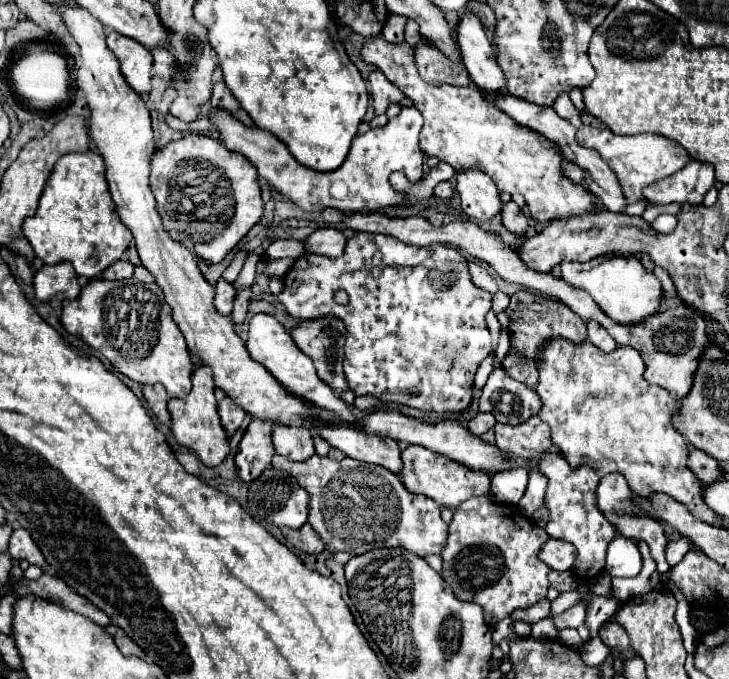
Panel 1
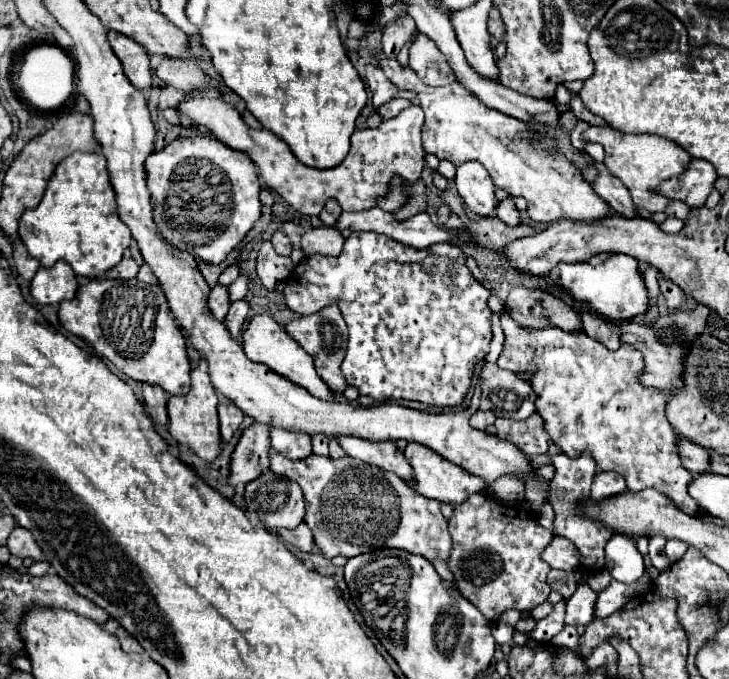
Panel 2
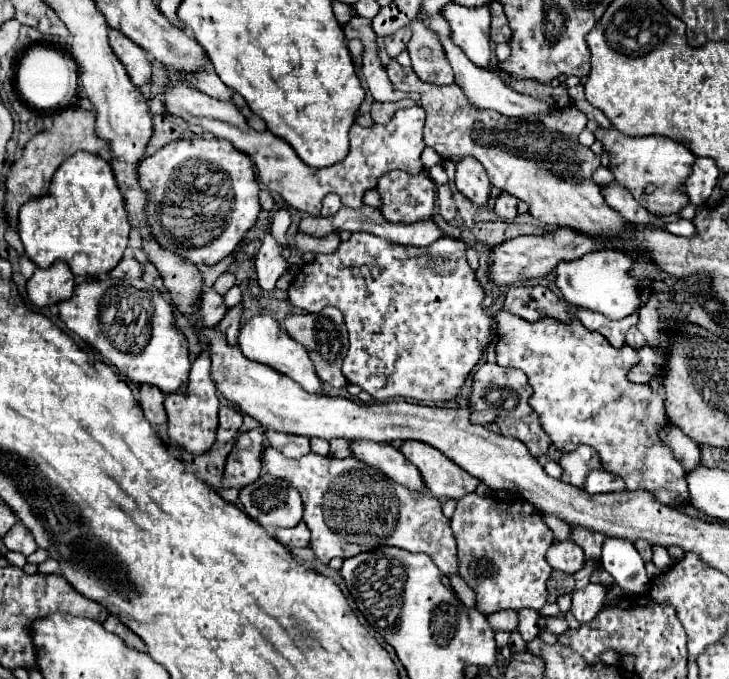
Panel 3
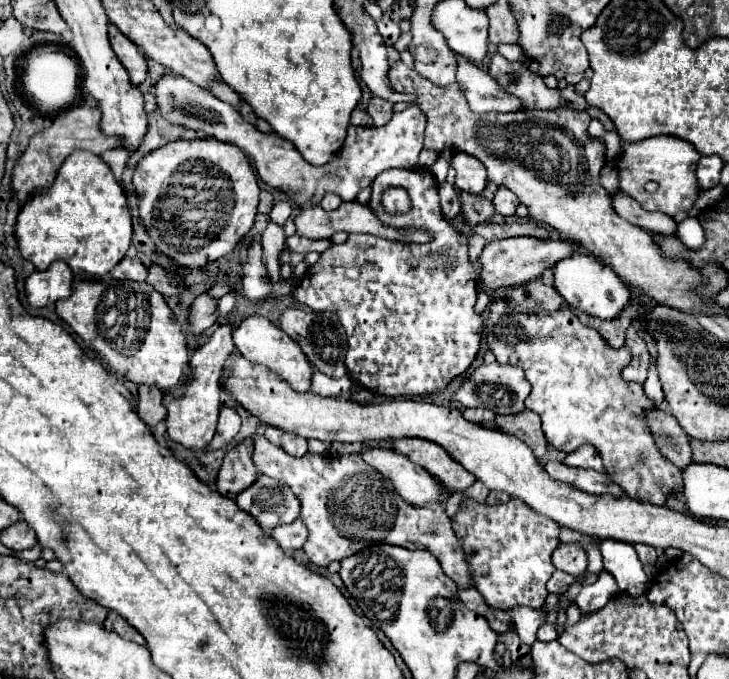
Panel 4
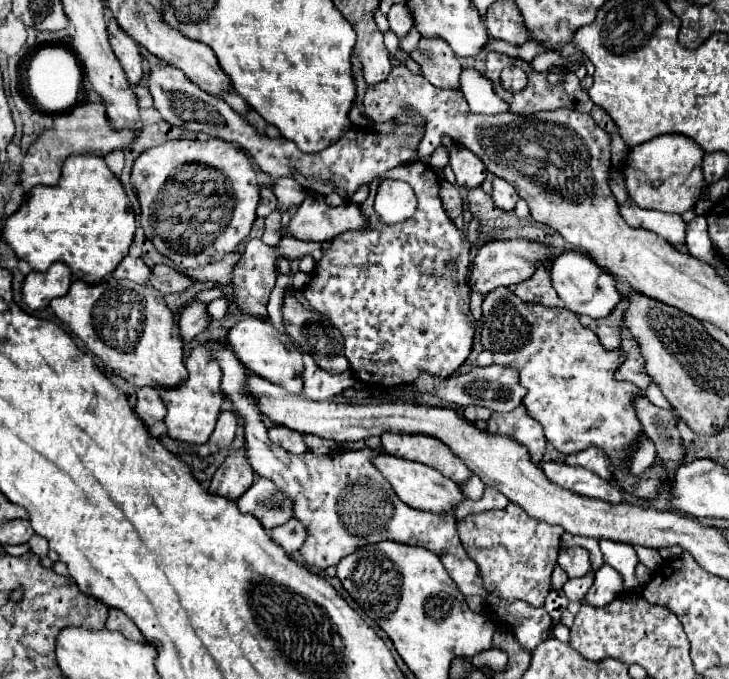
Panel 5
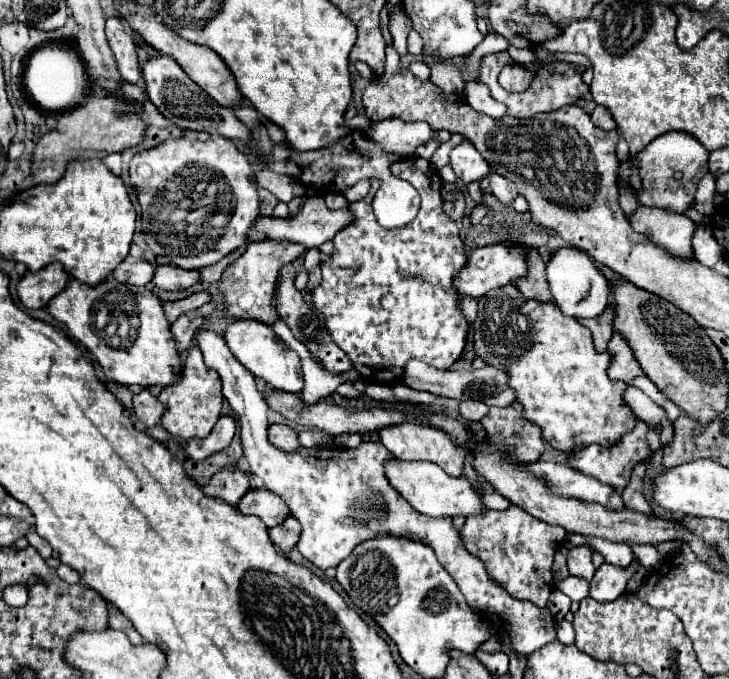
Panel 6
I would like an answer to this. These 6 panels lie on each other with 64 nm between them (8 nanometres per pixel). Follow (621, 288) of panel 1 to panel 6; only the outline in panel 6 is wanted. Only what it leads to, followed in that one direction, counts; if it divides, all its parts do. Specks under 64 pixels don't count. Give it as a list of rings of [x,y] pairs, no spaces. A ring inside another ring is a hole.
[[[560,248],[552,254],[552,258],[546,264],[546,276],[550,284],[550,294],[554,298],[554,304],[572,318],[594,318],[600,316],[600,312],[608,306],[610,286],[604,274],[594,266],[592,258],[576,248]]]

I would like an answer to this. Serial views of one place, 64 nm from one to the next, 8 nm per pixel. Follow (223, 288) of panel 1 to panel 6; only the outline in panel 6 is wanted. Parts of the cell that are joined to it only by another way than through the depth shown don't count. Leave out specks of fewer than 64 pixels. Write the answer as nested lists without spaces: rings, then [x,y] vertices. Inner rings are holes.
[[[194,310],[188,314],[182,314],[176,322],[172,322],[172,338],[176,342],[178,352],[184,352],[192,344],[196,328],[202,328],[202,326],[204,326],[204,316],[196,316]]]

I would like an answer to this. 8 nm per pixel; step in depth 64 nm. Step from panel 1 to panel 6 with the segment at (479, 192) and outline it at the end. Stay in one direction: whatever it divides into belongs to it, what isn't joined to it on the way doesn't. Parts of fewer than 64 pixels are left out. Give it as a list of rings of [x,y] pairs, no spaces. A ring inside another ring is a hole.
[[[464,142],[452,148],[450,166],[454,168],[456,176],[466,184],[474,180],[482,180],[490,170],[490,164],[482,158],[482,154],[470,142]]]

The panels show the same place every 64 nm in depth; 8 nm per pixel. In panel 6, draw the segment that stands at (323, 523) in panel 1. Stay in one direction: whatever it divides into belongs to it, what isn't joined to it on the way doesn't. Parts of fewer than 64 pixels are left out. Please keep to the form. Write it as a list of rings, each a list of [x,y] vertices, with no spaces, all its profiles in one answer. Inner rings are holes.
[[[202,328],[196,332],[196,346],[204,356],[204,364],[220,374],[222,394],[226,396],[236,420],[240,422],[242,450],[250,472],[272,494],[280,496],[288,504],[290,514],[300,522],[302,534],[298,540],[298,550],[306,560],[326,570],[336,568],[344,558],[350,556],[356,544],[368,538],[396,534],[418,540],[436,552],[438,562],[454,578],[468,606],[474,612],[484,614],[496,632],[502,632],[512,640],[512,650],[522,656],[530,656],[532,652],[556,640],[556,620],[548,608],[540,608],[532,602],[522,602],[508,596],[508,592],[490,578],[484,562],[464,548],[460,534],[452,528],[452,520],[432,520],[430,516],[416,512],[408,500],[396,492],[384,472],[384,462],[392,460],[394,456],[382,442],[362,442],[354,450],[300,448],[293,454],[272,446],[266,438],[268,404],[258,392],[256,378],[232,356],[220,334]]]

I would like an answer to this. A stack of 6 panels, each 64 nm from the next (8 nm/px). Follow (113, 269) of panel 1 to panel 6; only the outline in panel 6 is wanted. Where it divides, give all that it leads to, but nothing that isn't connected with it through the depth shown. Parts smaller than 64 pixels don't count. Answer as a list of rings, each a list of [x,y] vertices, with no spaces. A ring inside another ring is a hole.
[[[126,256],[122,260],[122,264],[114,270],[112,274],[116,280],[124,282],[124,284],[132,284],[138,288],[144,288],[146,284],[152,282],[154,278],[154,266],[150,262],[146,262],[144,258],[132,258]]]

